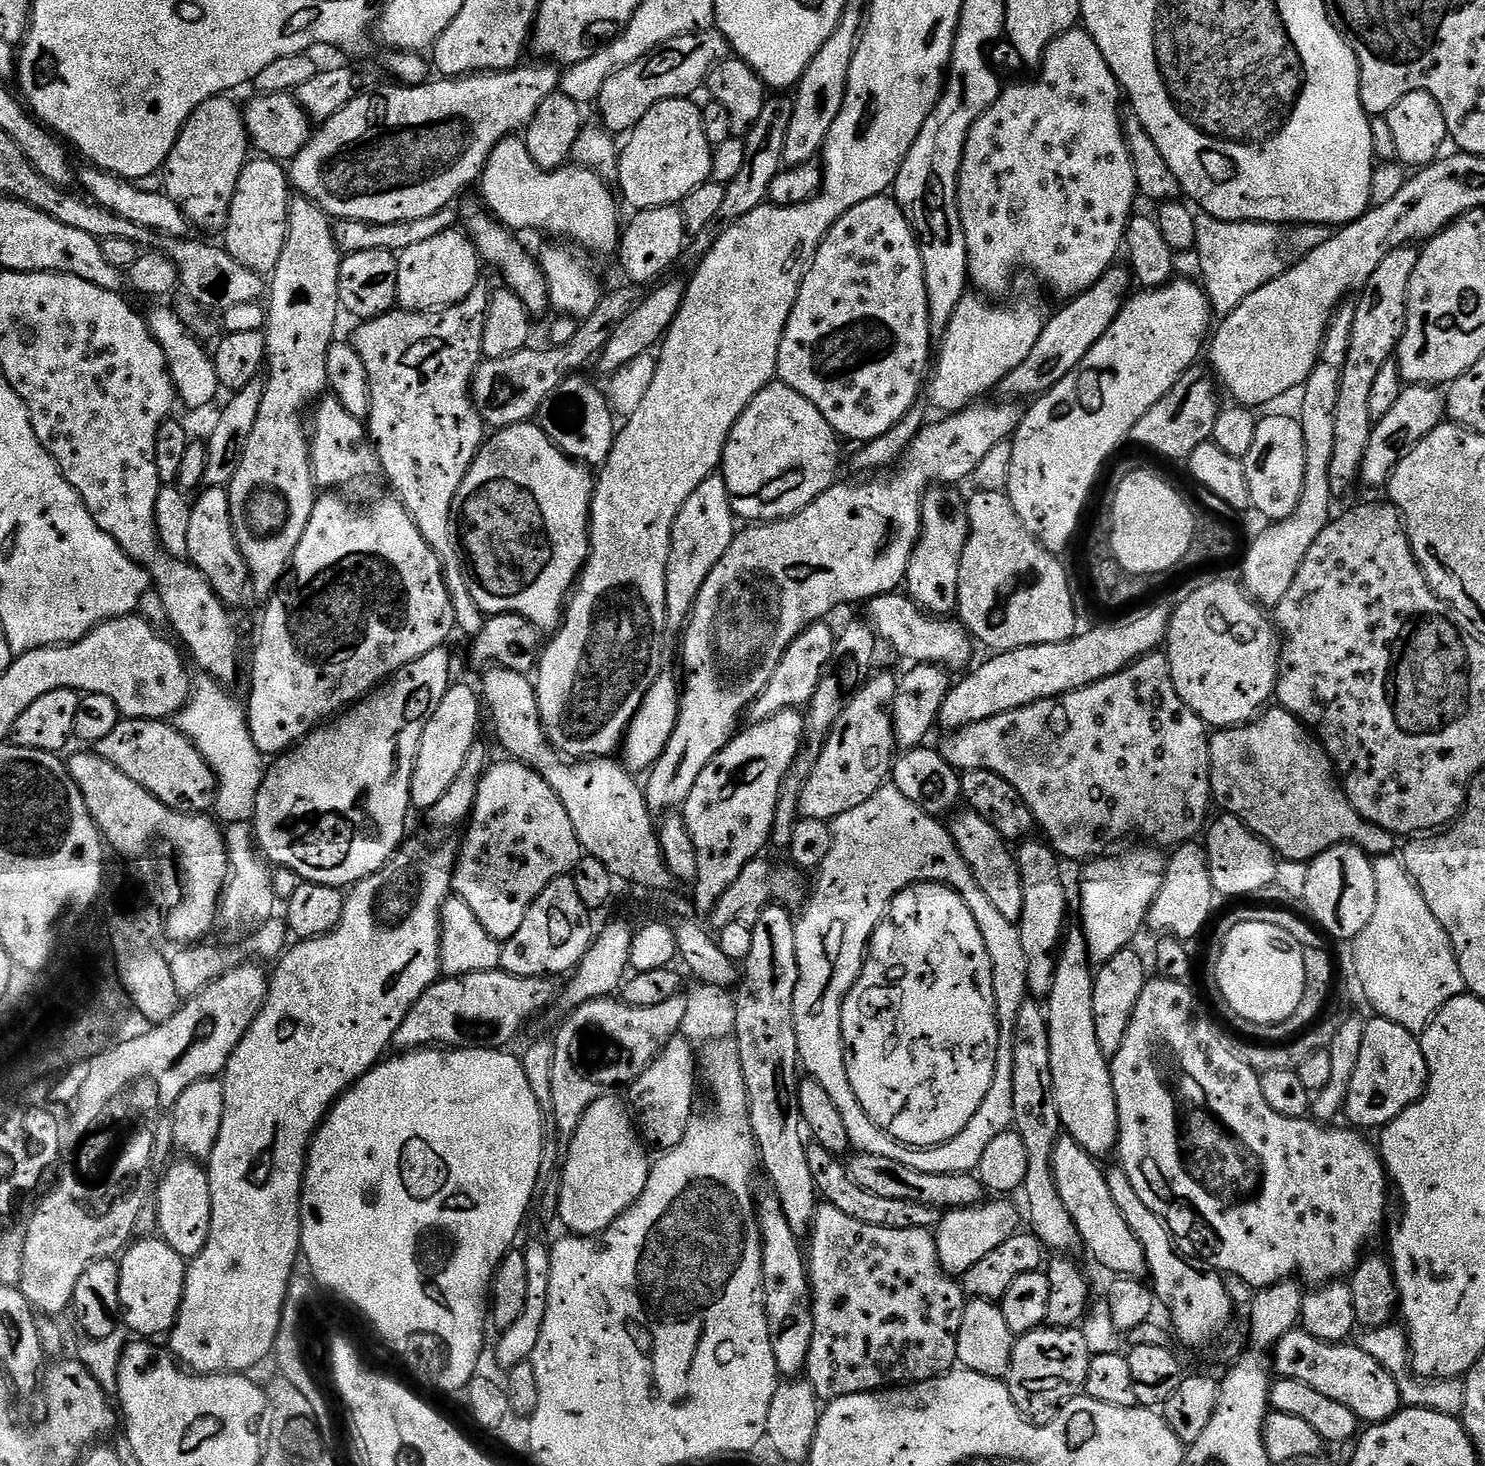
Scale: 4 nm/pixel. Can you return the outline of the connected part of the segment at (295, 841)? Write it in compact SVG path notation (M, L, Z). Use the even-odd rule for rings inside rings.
M443 647L430 650L430 654L422 654L422 658L418 658L407 664L402 670L398 670L395 676L379 685L375 691L365 696L355 706L349 707L347 711L337 715L331 722L325 723L309 736L305 736L299 744L275 757L267 765L264 781L258 790L258 798L256 799L254 831L256 843L269 865L275 866L277 869L279 869L278 867L285 868L288 872L297 872L301 881L344 890L360 880L366 879L370 874L382 870L386 861L399 850L401 844L405 843L404 823L408 820L408 812L410 813L412 803L410 778L414 770L418 746L422 742L422 730L426 730L426 722L434 714L434 710L438 710L438 702L442 702L442 698L449 690L450 681L453 679L453 677L451 678L452 656L448 651L447 647Z

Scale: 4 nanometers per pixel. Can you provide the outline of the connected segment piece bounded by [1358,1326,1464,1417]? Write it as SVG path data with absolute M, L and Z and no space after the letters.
M1403 1327L1369 1328L1359 1333L1358 1347L1366 1350L1398 1382L1401 1401L1410 1408L1429 1408L1447 1416L1459 1417L1464 1410L1464 1385L1459 1379L1421 1378L1413 1373L1412 1353L1408 1350L1408 1334Z

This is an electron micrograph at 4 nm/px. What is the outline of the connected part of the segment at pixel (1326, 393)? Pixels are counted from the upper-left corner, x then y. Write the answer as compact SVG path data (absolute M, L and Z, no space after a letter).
M1345 302L1336 309L1320 347L1320 357L1310 370L1310 378L1304 383L1300 396L1298 419L1302 426L1302 442L1306 446L1306 478L1302 482L1302 498L1290 518L1269 523L1252 540L1244 556L1244 580L1242 587L1257 604L1275 606L1286 598L1294 578L1314 546L1314 538L1326 530L1334 518L1330 490L1330 461L1334 454L1334 414L1338 411L1338 394L1342 386L1342 370L1346 366L1346 354L1350 350L1350 338L1354 330L1356 304Z

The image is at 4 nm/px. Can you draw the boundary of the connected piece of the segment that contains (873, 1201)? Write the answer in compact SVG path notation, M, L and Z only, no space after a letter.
M814 1142L807 1145L806 1162L810 1165L810 1174L814 1177L814 1186L819 1199L830 1206L838 1206L842 1214L866 1222L866 1226L882 1226L886 1230L910 1230L911 1228L935 1229L942 1215L941 1209L931 1208L922 1202L902 1202L895 1198L882 1198L879 1194L870 1194L858 1186L848 1176L847 1167L838 1161L837 1153L826 1150Z

